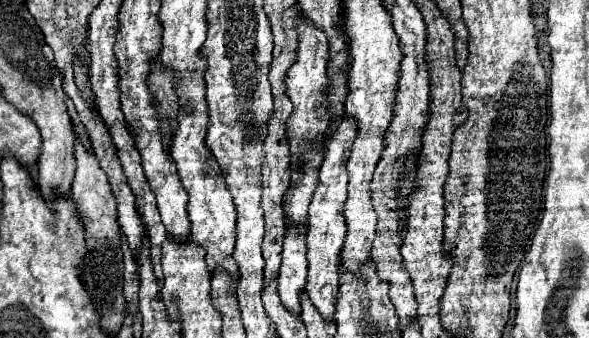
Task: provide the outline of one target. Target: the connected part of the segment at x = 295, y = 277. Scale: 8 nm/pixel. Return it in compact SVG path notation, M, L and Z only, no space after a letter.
M306 223L286 229L278 293L290 313L300 315L300 293L306 285Z

